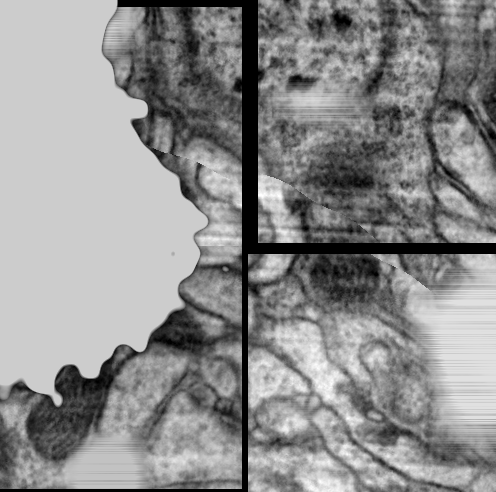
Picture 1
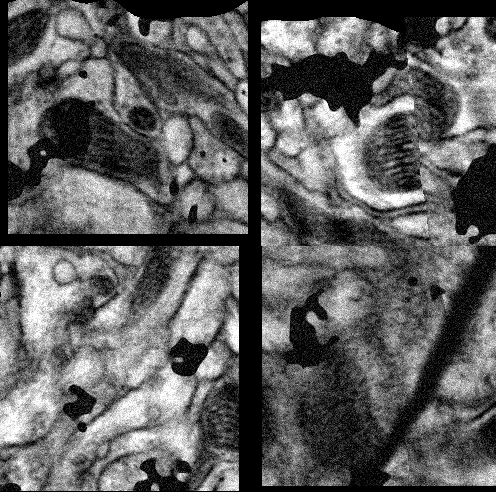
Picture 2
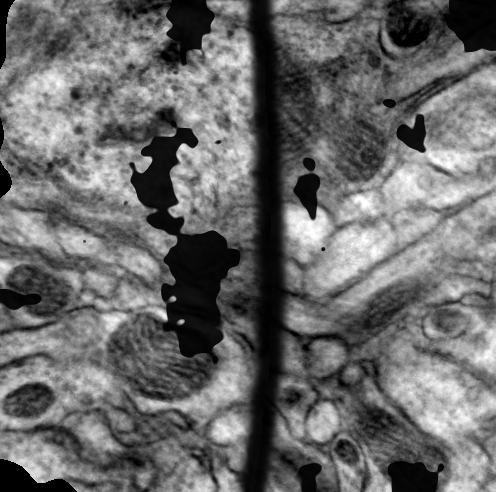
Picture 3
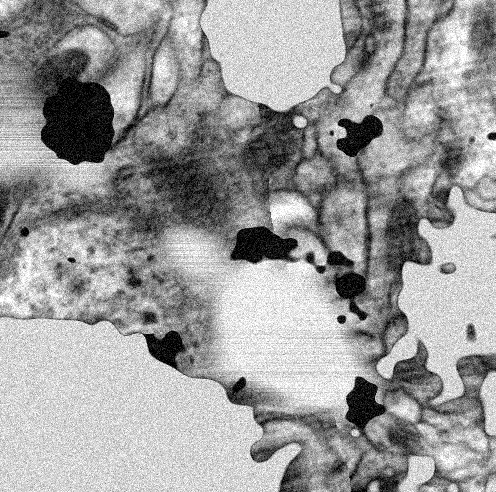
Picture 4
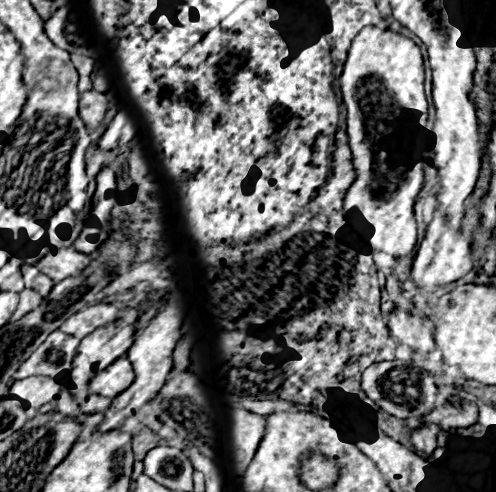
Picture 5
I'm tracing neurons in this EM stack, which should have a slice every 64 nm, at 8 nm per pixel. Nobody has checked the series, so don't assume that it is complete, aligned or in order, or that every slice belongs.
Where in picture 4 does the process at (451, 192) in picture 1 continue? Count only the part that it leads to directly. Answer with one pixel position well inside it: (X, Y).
(165, 75)

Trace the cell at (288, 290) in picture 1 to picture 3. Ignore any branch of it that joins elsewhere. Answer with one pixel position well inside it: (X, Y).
(363, 207)

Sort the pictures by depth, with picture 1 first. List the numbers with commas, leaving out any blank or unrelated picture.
1, 4, 2, 3, 5

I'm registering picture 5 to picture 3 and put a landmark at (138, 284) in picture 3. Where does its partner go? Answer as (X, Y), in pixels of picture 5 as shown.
(109, 117)

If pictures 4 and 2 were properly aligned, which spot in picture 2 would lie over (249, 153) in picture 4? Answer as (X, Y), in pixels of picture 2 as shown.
(277, 433)

